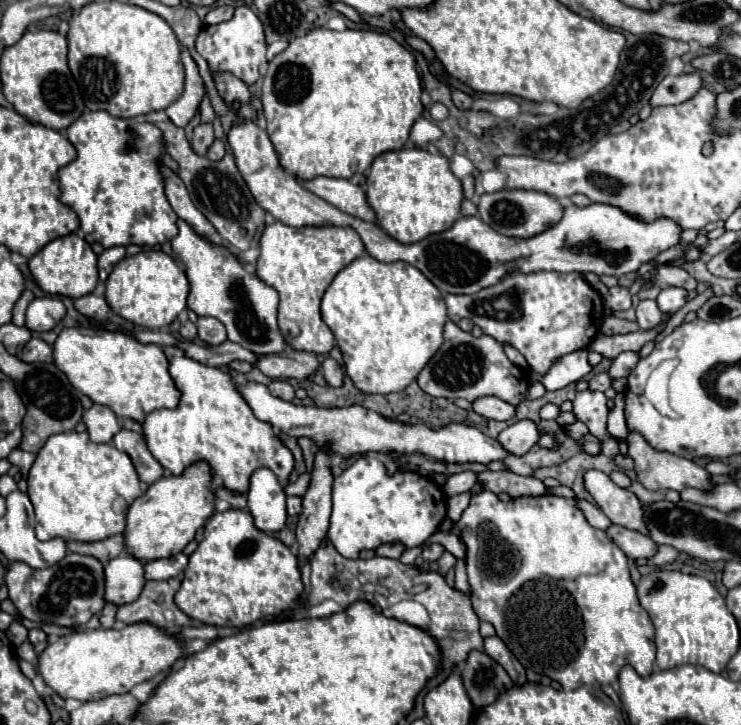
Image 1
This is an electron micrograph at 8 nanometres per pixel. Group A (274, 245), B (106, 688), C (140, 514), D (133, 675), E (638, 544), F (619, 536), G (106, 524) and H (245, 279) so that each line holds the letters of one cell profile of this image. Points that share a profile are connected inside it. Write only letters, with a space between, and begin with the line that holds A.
A
B D
C
E F
G
H

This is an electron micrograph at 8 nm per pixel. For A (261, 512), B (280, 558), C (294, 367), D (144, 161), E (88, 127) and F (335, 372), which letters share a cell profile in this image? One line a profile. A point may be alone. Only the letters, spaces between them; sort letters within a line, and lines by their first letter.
A
B
C
D E
F

